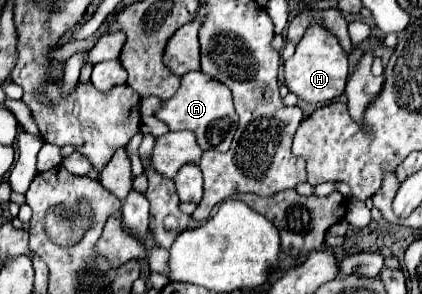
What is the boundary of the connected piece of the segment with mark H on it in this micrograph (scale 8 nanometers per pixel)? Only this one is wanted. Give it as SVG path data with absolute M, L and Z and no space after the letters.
M313 20L297 44L295 54L285 62L285 86L301 100L319 104L331 102L343 94L347 82L347 56L339 46L339 40L317 20Z

